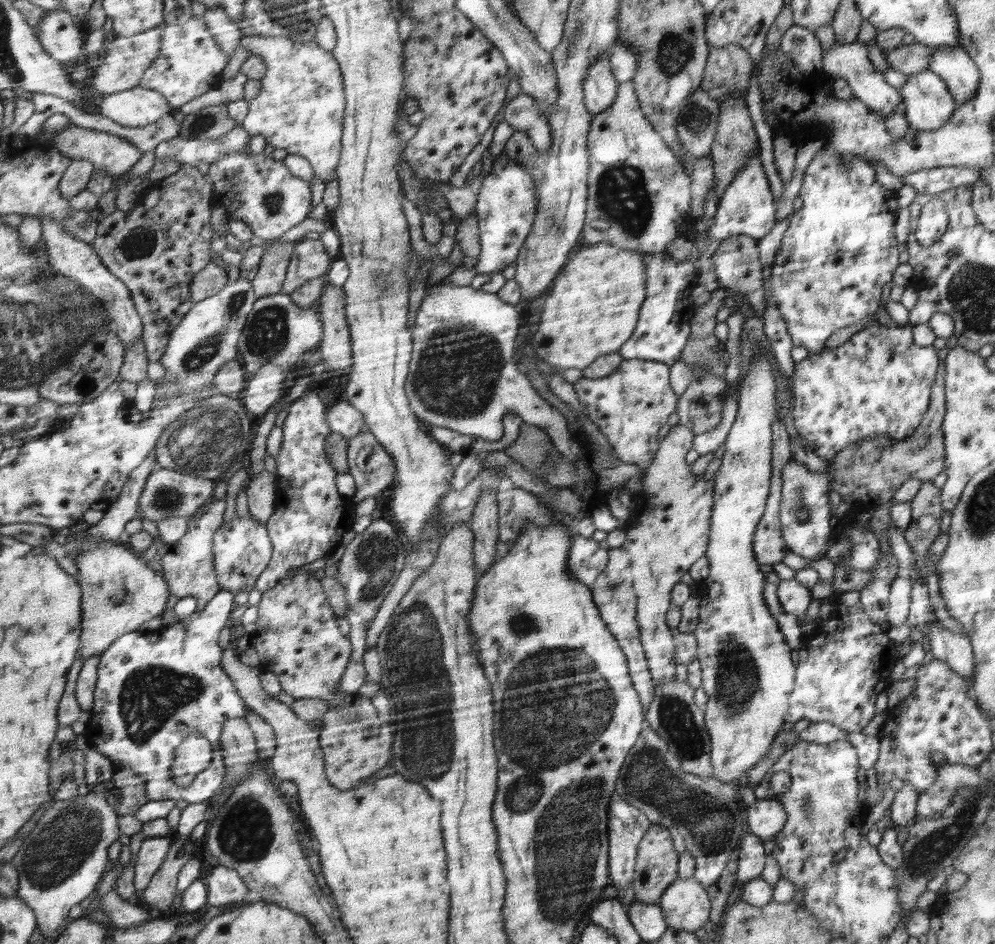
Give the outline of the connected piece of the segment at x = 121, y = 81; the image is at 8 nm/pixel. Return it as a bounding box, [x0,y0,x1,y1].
[93,23,168,98]

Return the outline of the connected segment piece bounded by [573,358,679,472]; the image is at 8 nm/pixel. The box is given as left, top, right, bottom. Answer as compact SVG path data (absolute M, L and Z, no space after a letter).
M628 359L623 360L612 374L604 378L587 379L582 376L573 383L576 399L586 408L586 415L607 439L617 458L623 463L635 464L642 472L646 472L648 464L652 463L659 451L660 440L656 437L660 428L667 425L668 418L679 405L678 396L670 387L669 370L670 365L665 362Z

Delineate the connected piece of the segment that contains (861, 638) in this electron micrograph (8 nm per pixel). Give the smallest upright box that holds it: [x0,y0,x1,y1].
[786,601,897,732]

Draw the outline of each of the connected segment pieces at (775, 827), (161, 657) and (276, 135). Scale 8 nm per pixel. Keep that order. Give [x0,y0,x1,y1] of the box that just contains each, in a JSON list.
[[748,799,787,842],[90,589,252,803],[239,33,345,184]]

